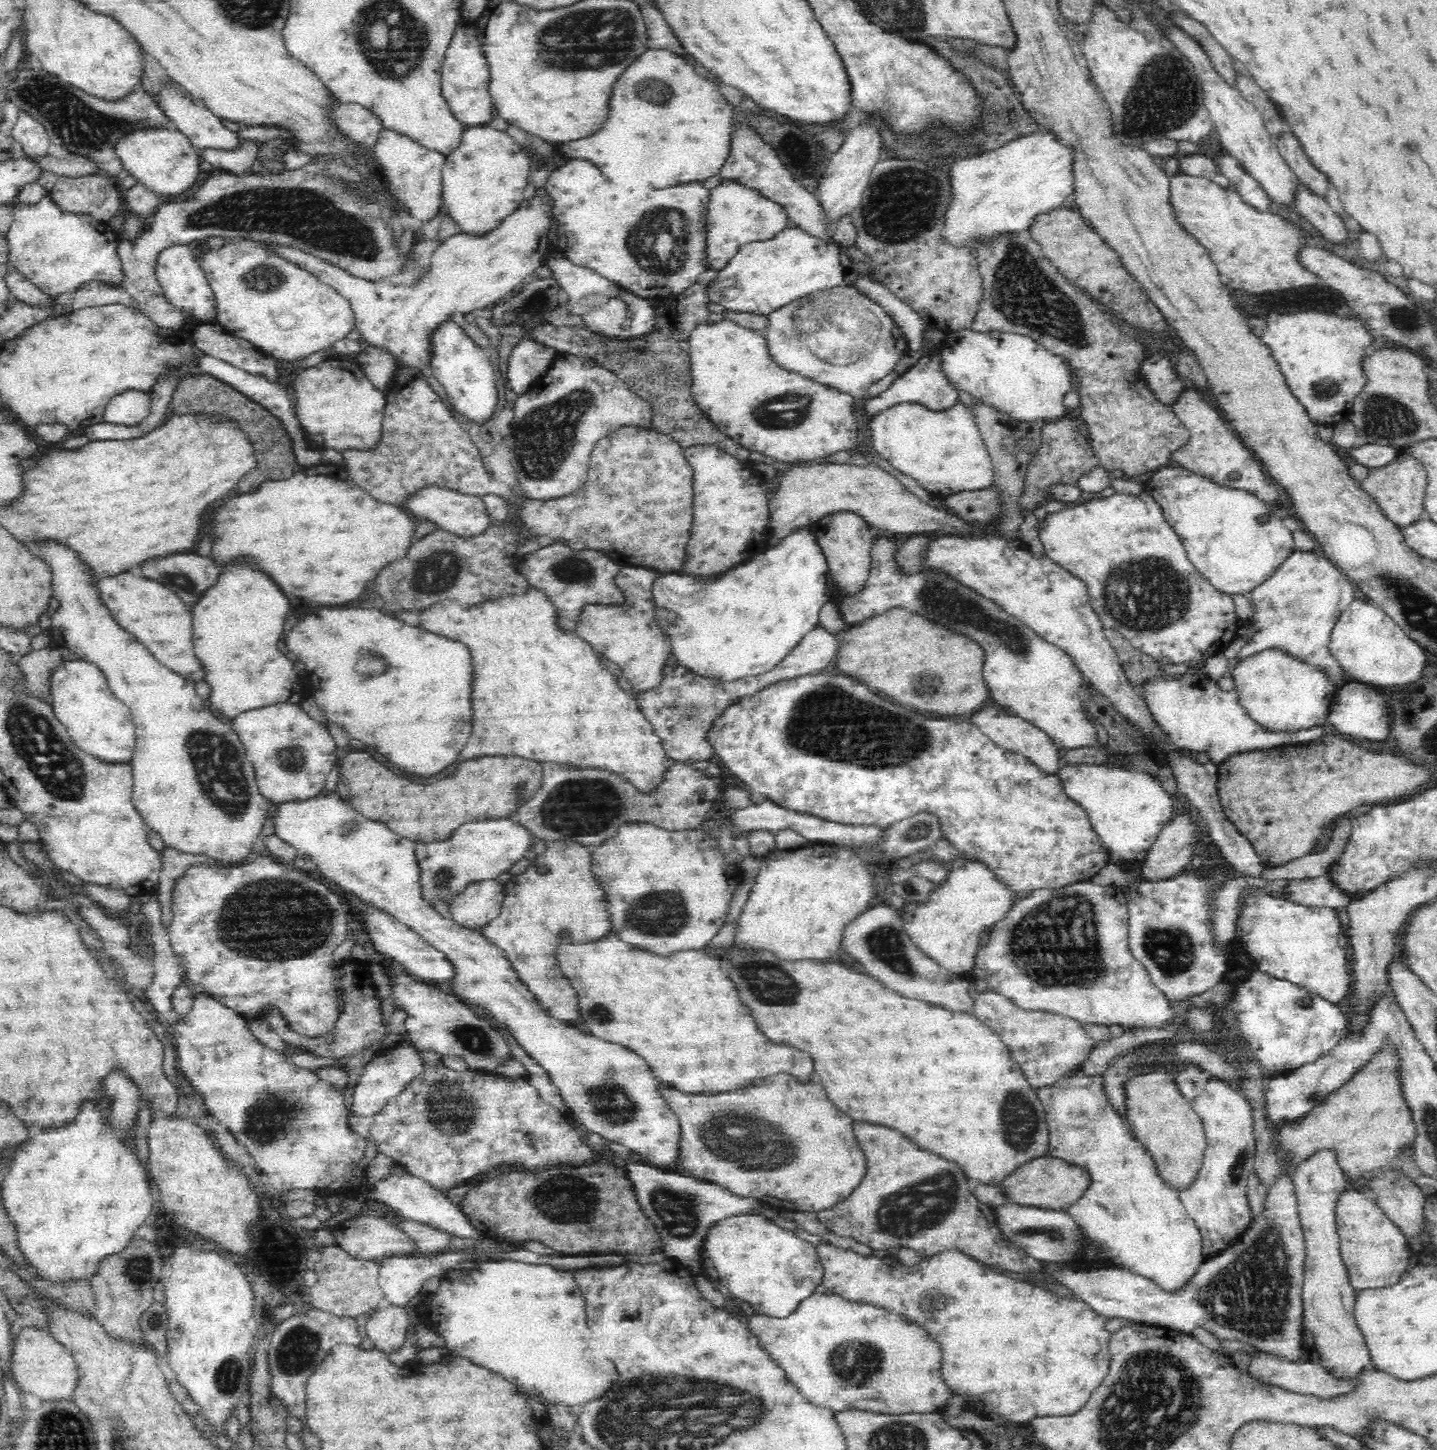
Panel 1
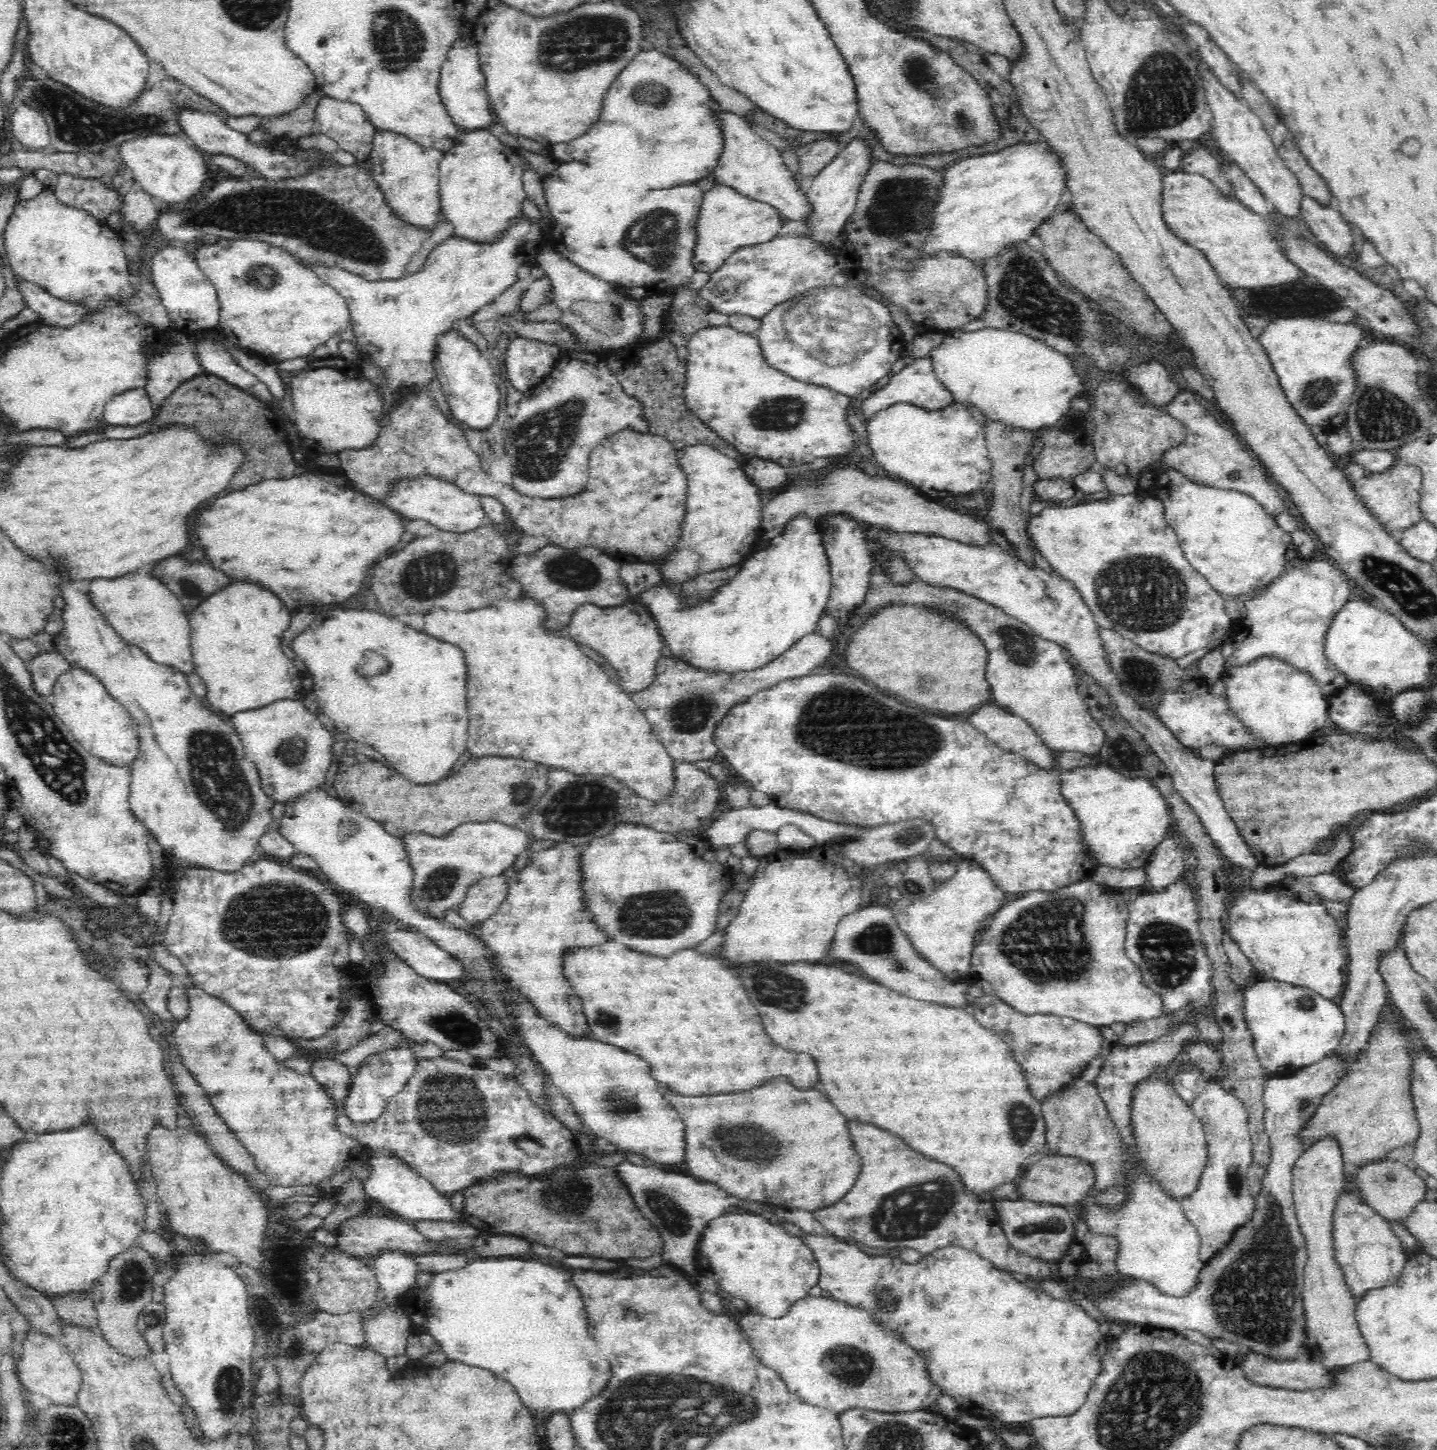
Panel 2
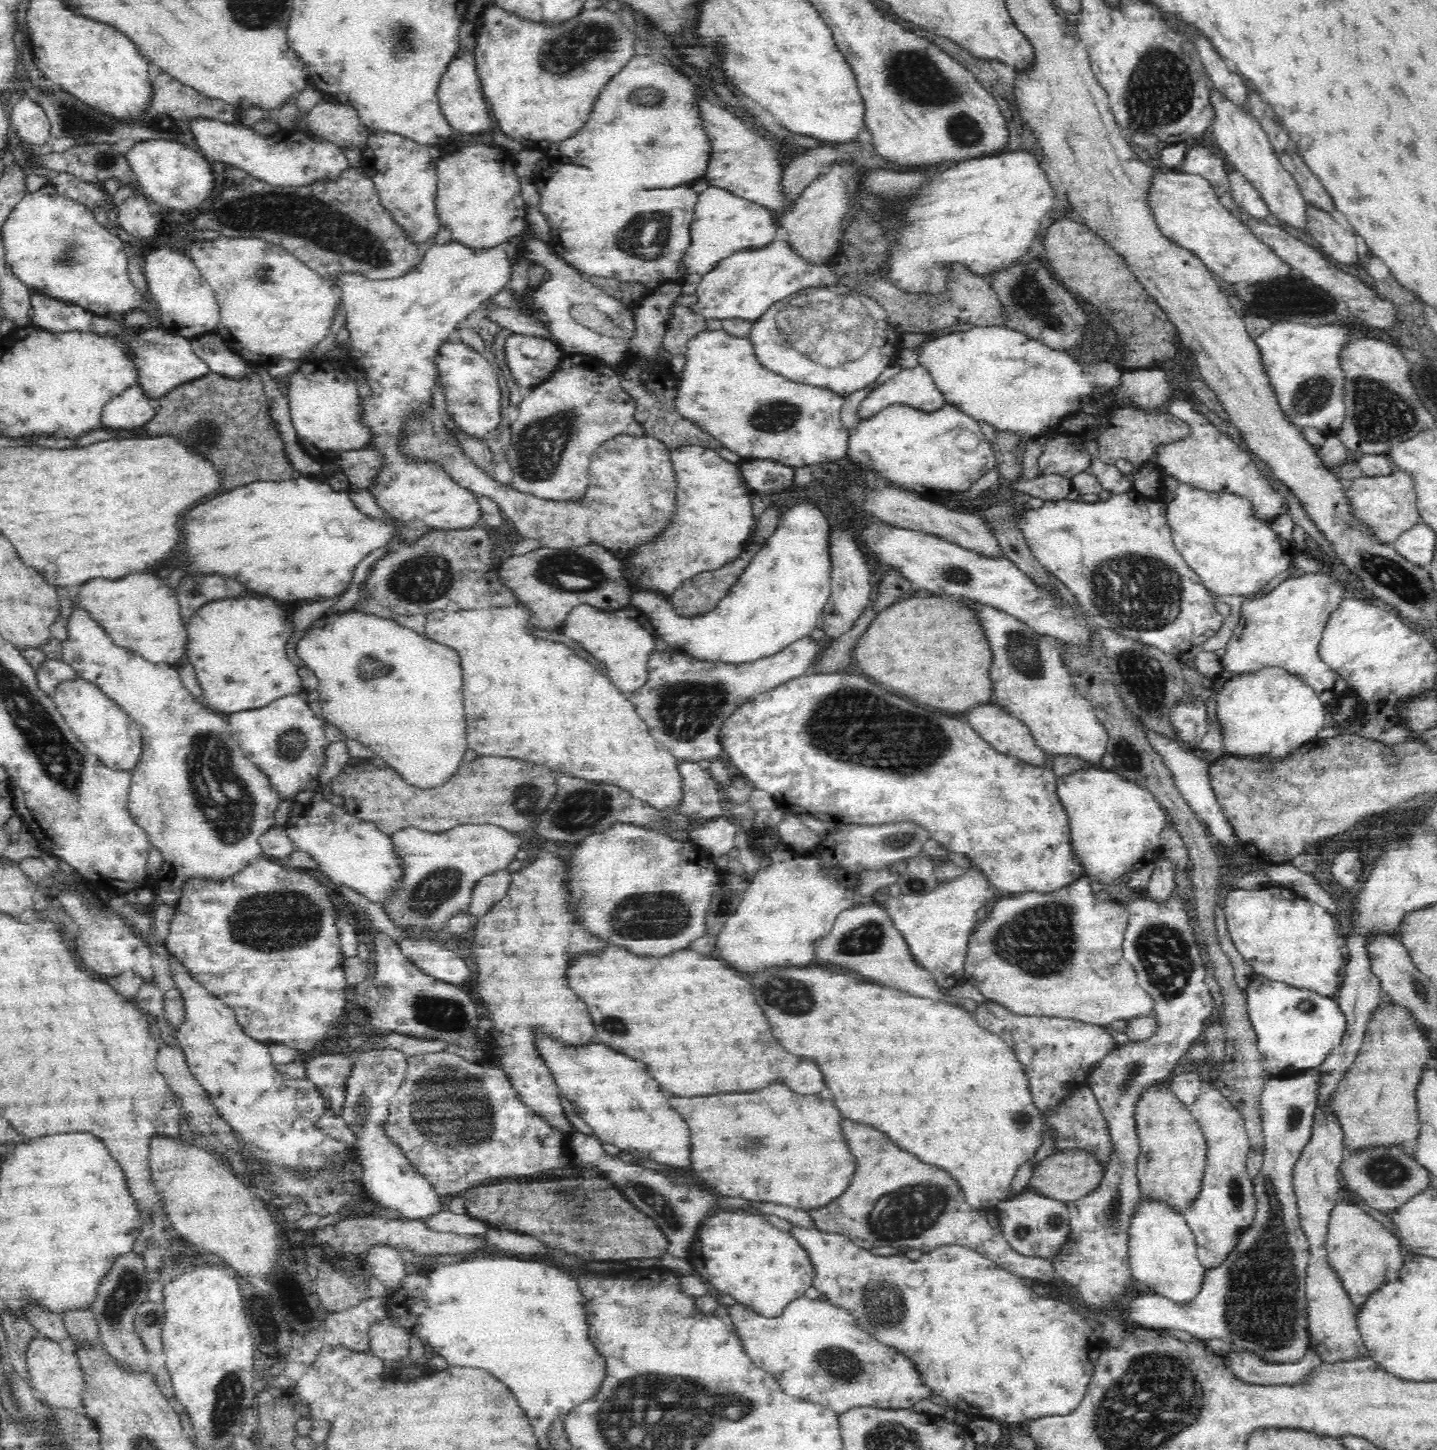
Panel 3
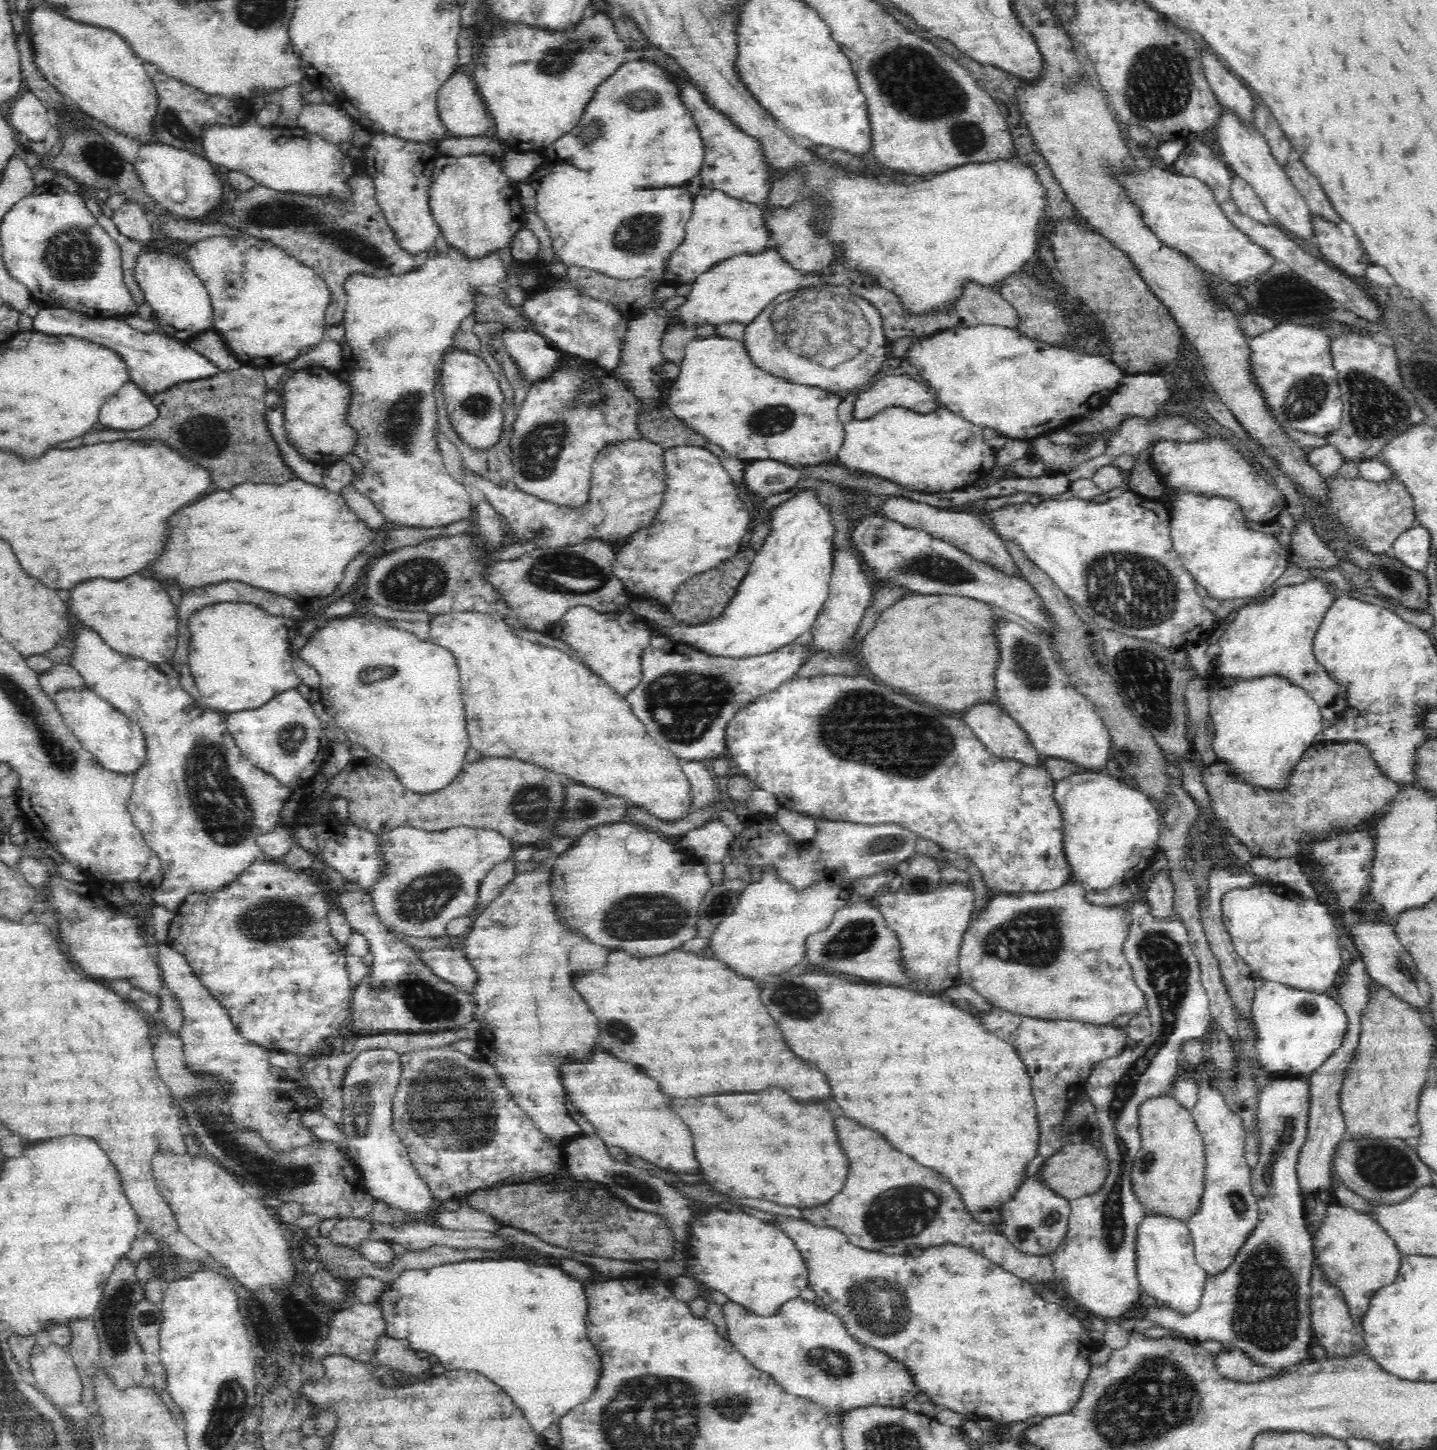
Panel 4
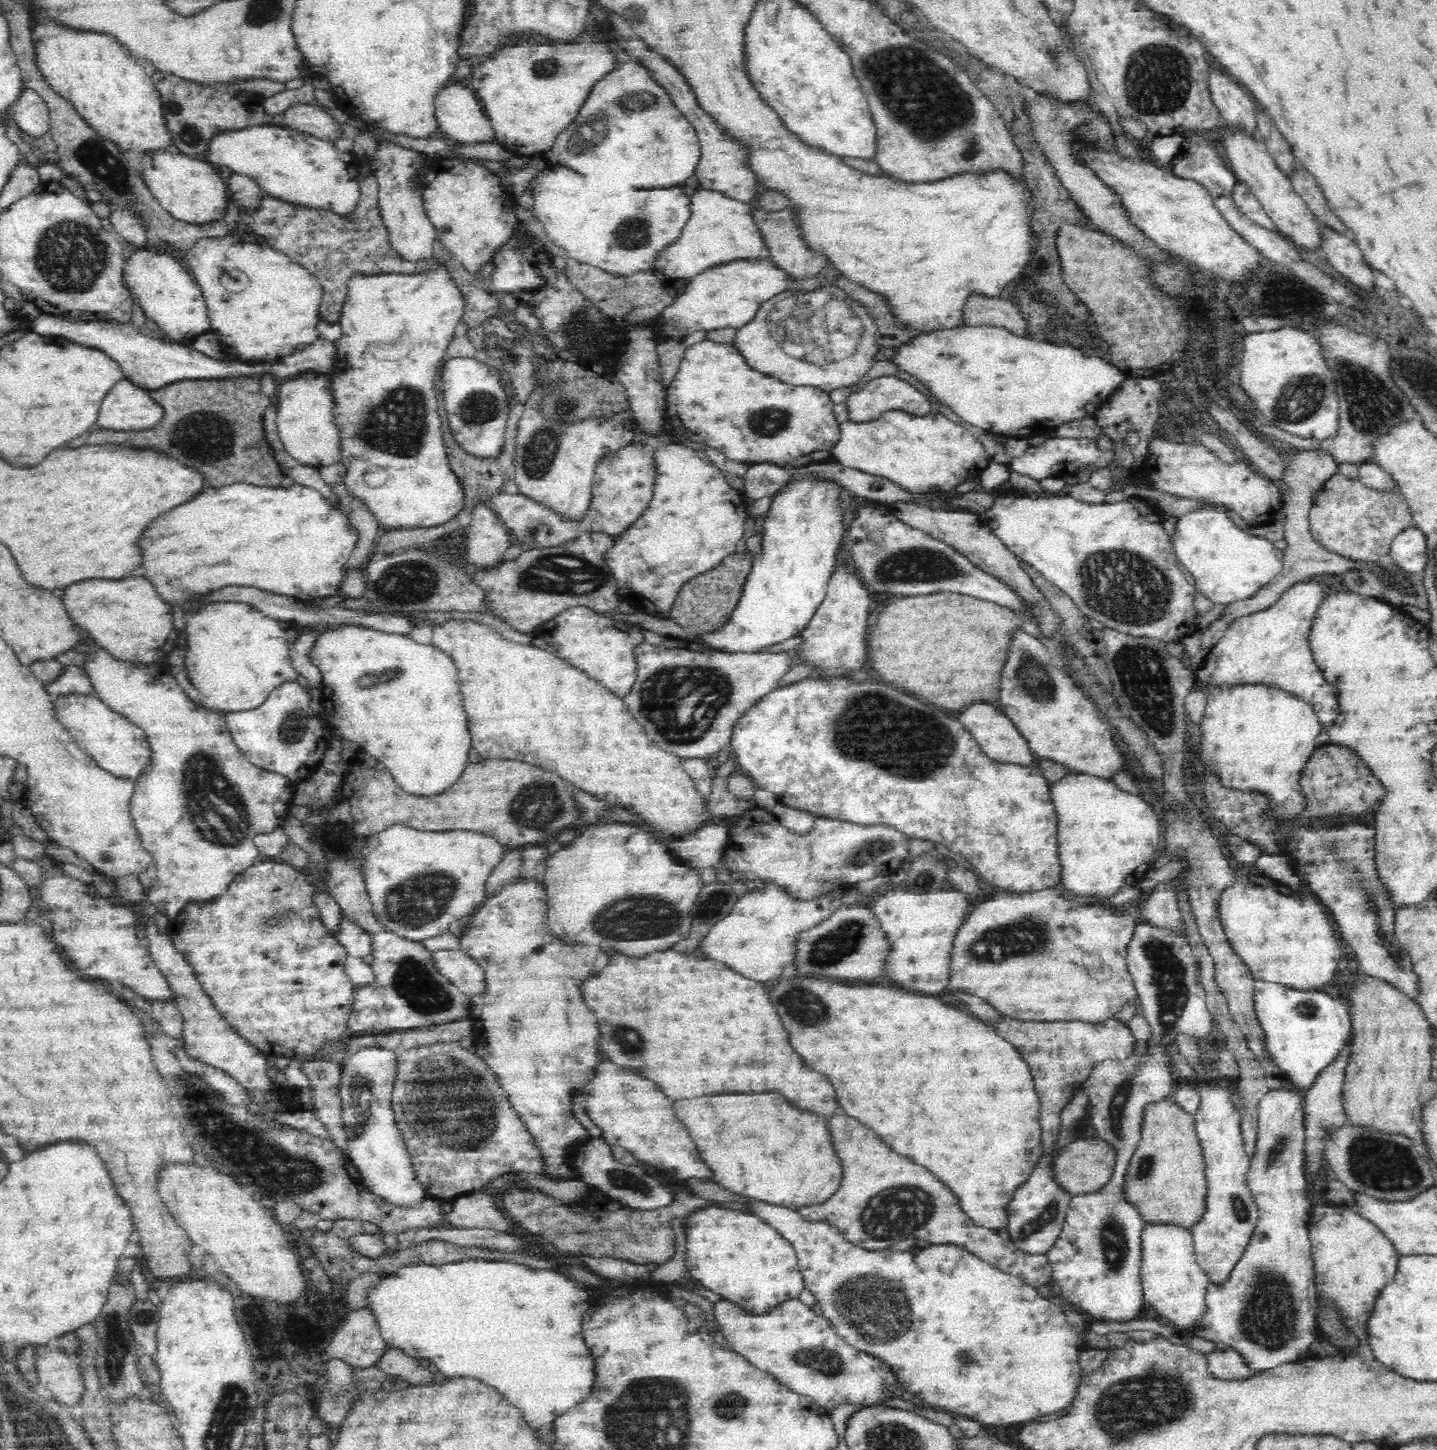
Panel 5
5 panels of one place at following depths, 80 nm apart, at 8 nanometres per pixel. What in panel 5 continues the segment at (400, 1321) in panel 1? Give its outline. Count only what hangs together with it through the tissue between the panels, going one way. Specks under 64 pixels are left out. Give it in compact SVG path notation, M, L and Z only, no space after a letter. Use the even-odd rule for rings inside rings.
M390 1346L376 1366L390 1378L400 1378L404 1384L408 1382L410 1386L432 1386L431 1367L420 1365L417 1360L408 1358Z

